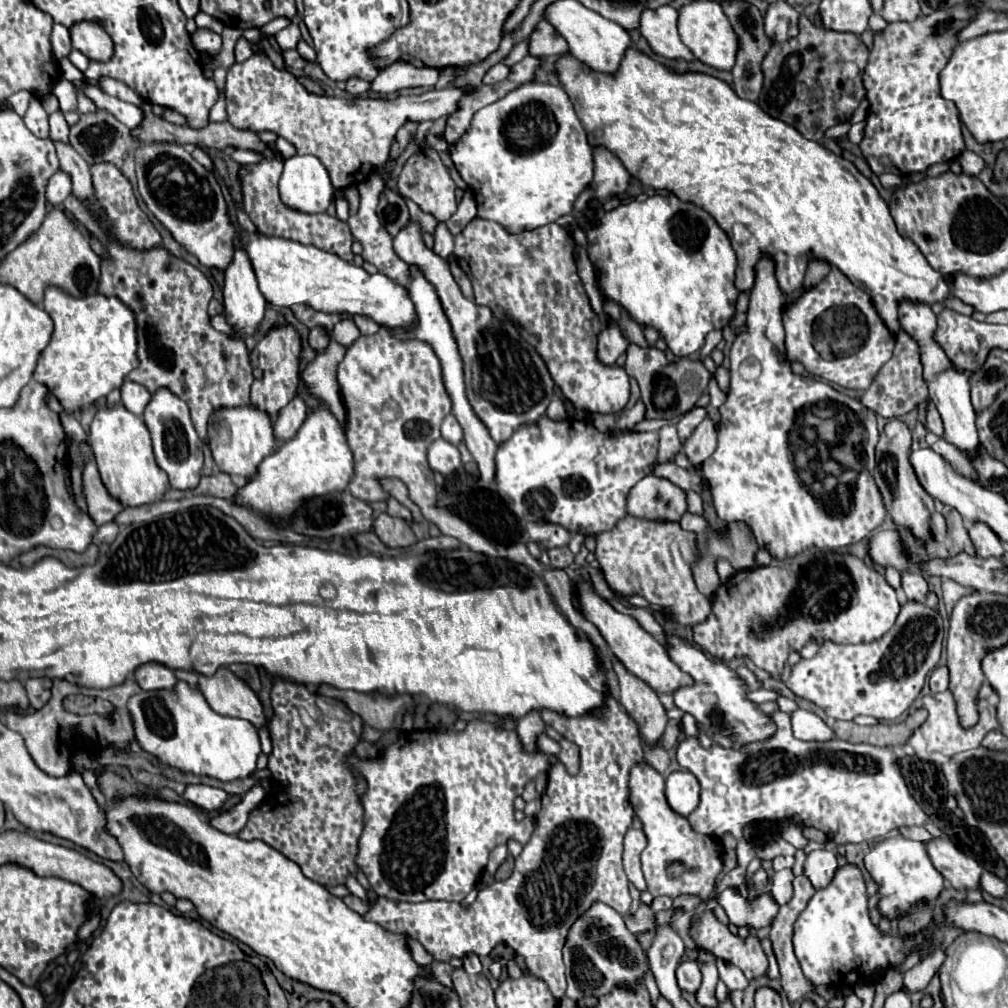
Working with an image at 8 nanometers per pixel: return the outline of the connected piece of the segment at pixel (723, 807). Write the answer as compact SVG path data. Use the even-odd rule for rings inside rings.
M785 712L769 714L775 724L775 736L771 740L759 740L759 744L747 744L747 748L703 748L699 738L689 736L677 744L677 762L681 768L689 770L701 786L699 806L687 816L691 828L699 834L719 838L725 832L731 832L741 840L743 826L757 820L787 820L797 826L813 826L827 834L831 842L841 844L859 844L881 838L891 830L901 826L923 826L925 812L909 794L905 780L897 766L897 756L887 748L877 748L871 744L851 744L839 738L827 742L803 742L797 740L791 732L791 722Z

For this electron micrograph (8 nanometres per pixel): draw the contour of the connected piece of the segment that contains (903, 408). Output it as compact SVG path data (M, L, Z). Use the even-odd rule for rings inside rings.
M901 330L897 334L897 344L895 344L895 350L893 350L893 358L879 370L877 378L865 390L865 394L859 398L859 402L863 406L867 406L869 410L881 414L883 418L899 418L899 416L915 410L917 404L927 402L929 392L927 392L927 384L923 382L921 374L923 374L923 368L921 368L921 360L919 360L919 346L909 334L905 334Z

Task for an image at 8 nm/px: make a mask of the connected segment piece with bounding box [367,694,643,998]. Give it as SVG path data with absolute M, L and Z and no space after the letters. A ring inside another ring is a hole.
M611 694L611 700L607 700L607 708L603 708L603 716L575 716L575 718L569 718L569 716L559 716L557 712L547 712L543 710L541 712L541 718L545 724L551 724L561 736L565 736L567 740L575 742L579 748L581 748L581 770L577 776L571 776L567 774L565 766L557 760L551 770L549 770L549 784L547 784L547 790L543 792L541 796L541 812L537 814L537 828L531 836L531 840L523 846L523 852L517 856L515 860L515 870L511 874L511 878L503 880L503 882L495 882L483 890L479 890L479 896L477 900L469 906L469 908L461 908L457 902L419 902L419 904L409 904L409 902L393 902L393 900L387 900L387 898L379 898L377 904L371 904L367 916L371 922L377 922L381 928L389 930L389 932L397 932L397 934L409 934L413 940L421 942L423 948L433 956L433 960L437 962L449 962L451 958L463 958L467 952L475 952L477 956L487 956L491 953L493 948L499 944L499 942L507 942L507 945L513 948L517 954L525 956L525 964L529 968L529 972L537 978L543 978L547 984L549 984L549 990L553 992L555 998L563 998L565 996L565 988L567 988L567 982L565 982L565 966L563 966L563 958L561 958L561 948L565 944L565 938L567 938L567 932L571 928L571 924L577 920L579 914L583 914L593 902L601 900L605 902L607 906L611 906L613 910L617 910L621 916L629 916L629 906L631 906L631 896L629 896L629 880L625 876L625 870L623 870L623 864L621 864L621 854L623 854L623 836L625 832L631 828L631 820L633 820L633 808L629 804L629 790L627 790L627 782L629 782L629 770L639 764L643 760L643 740L639 736L639 730L635 728L635 720L631 720L631 716L627 716L627 712L623 712L623 706L617 702L617 698L613 698ZM615 762L615 774L609 770L609 764Z

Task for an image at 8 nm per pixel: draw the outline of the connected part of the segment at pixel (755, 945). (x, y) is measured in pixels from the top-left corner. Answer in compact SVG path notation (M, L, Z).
M705 912L701 920L693 922L691 936L697 946L713 952L717 958L735 964L741 972L751 980L759 978L767 972L767 956L755 936L749 936L745 942L731 934L727 926L723 926L713 912Z

